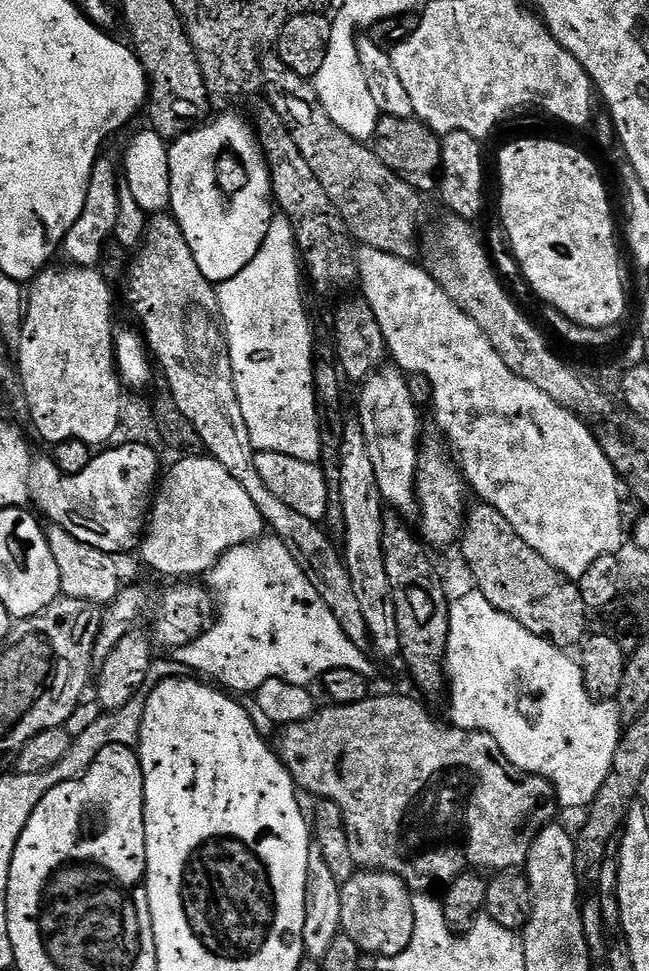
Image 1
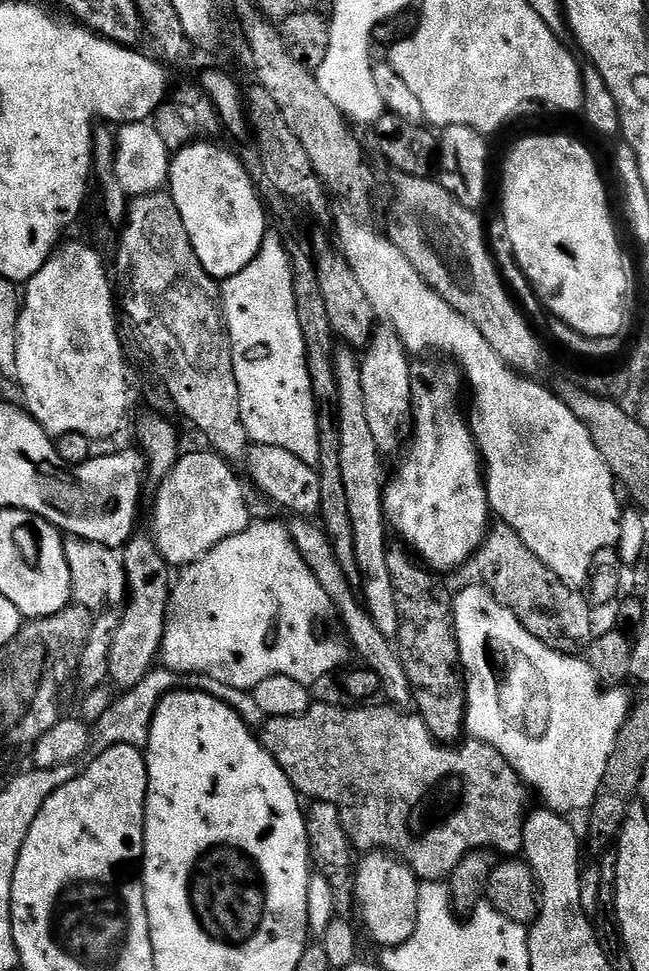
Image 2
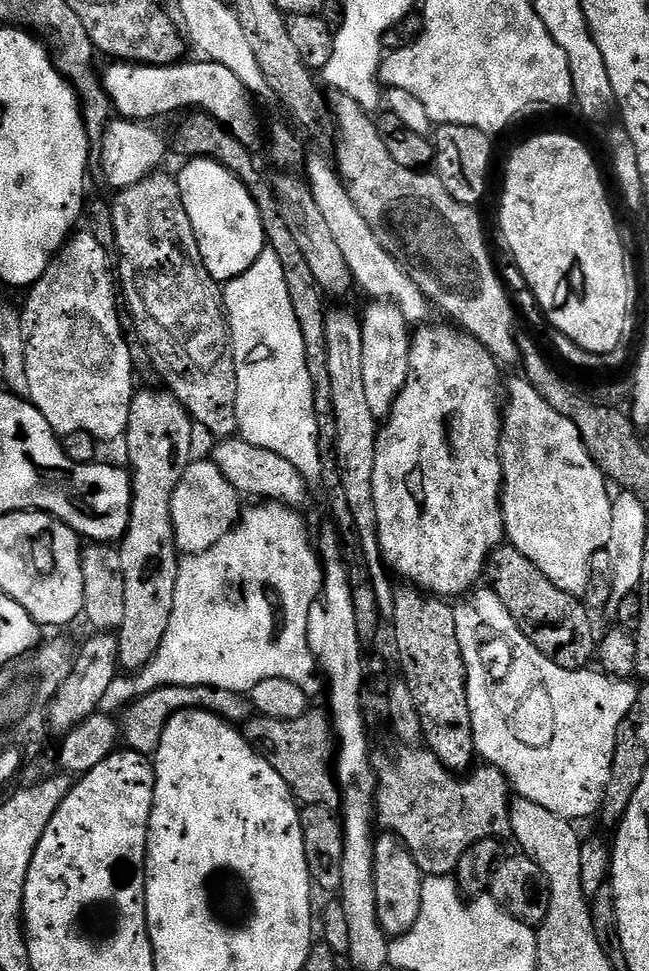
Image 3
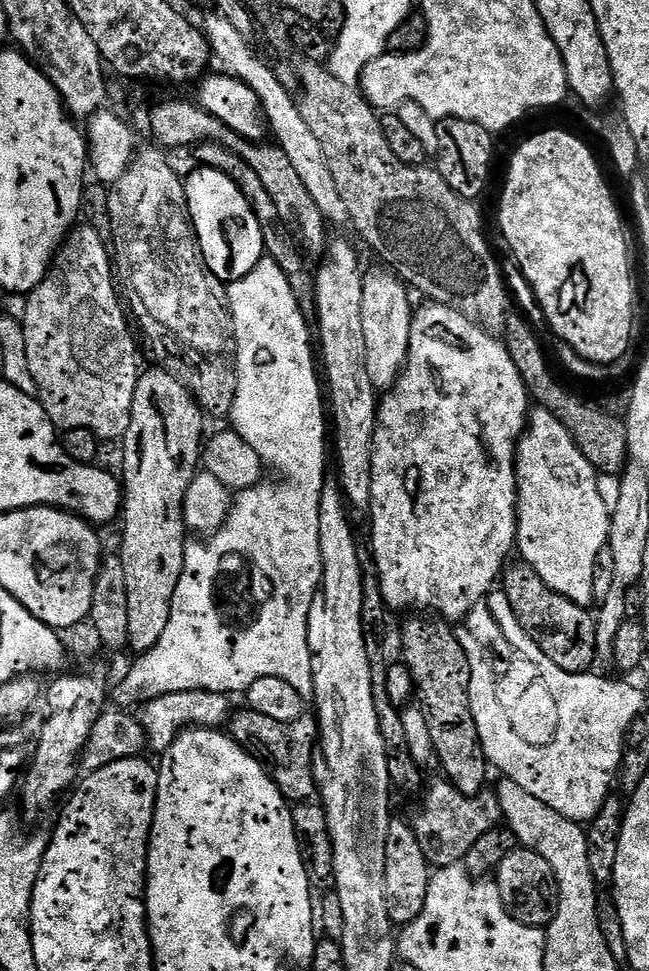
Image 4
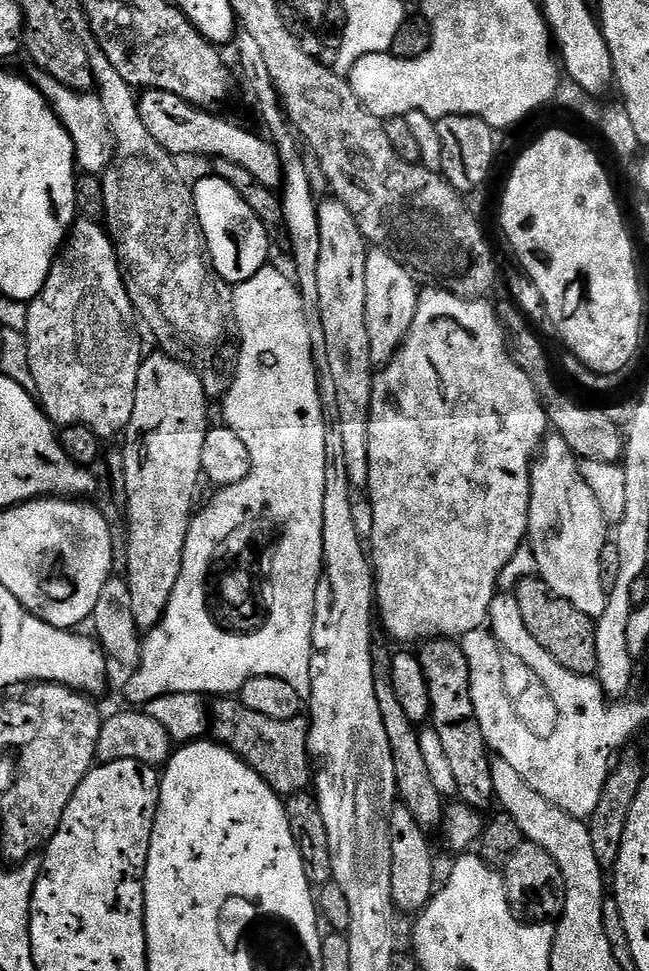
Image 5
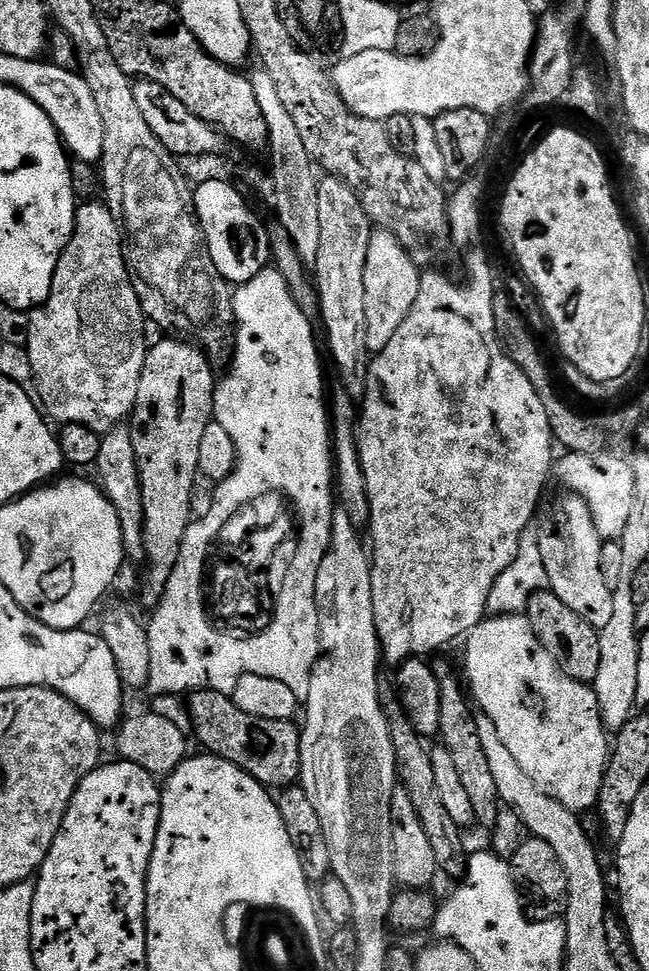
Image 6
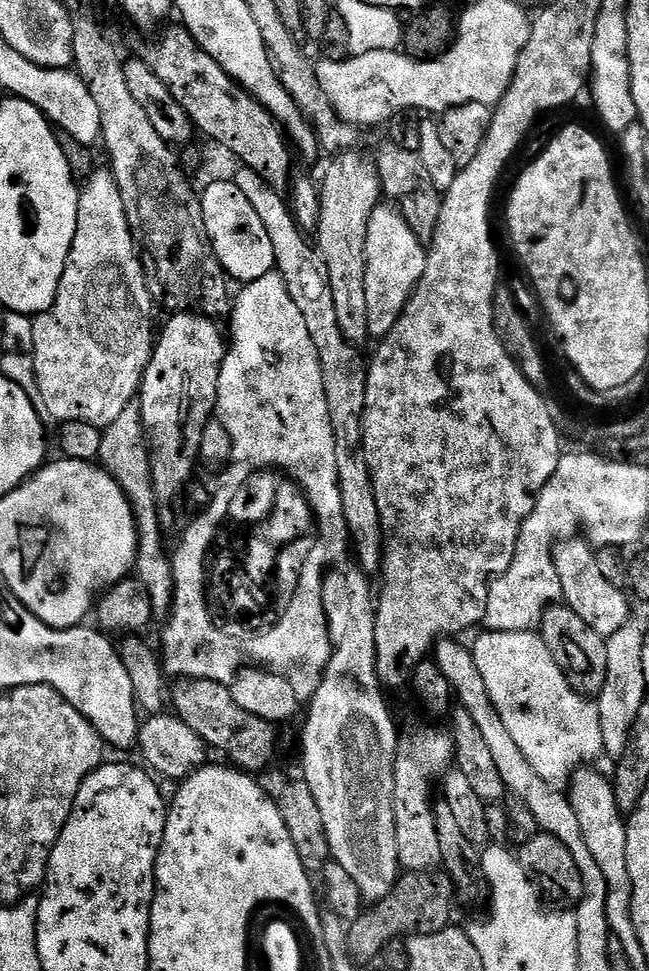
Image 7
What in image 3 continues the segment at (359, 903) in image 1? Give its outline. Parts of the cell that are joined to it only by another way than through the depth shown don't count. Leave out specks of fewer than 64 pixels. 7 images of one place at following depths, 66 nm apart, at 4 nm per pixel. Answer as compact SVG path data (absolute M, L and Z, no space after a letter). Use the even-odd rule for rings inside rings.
M391 834L377 835L374 850L376 917L389 938L404 936L414 926L414 922L418 922L418 910L422 910L422 886L425 879L418 862L414 862L410 850L398 837Z

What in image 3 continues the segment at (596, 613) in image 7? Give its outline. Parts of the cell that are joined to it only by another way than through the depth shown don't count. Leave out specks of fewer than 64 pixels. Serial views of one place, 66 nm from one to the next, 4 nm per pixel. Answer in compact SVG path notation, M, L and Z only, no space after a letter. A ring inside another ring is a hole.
M517 378L506 388L506 407L500 429L500 461L504 471L504 487L500 490L500 509L504 515L504 535L511 547L518 549L558 590L577 598L583 597L588 585L588 571L594 554L605 551L610 542L610 514L613 497L608 496L609 481L593 462L578 434L578 426L570 422L530 382Z

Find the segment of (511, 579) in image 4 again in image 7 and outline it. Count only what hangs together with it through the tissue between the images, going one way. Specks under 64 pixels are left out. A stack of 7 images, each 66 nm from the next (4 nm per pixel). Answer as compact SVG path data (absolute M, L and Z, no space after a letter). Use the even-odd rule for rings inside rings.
M563 602L549 604L544 611L544 619L538 625L540 637L546 642L554 662L564 671L564 679L582 696L599 697L602 686L606 682L606 646L607 639L598 634L598 630L590 630L578 614Z

